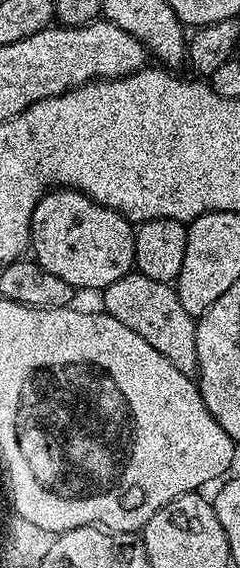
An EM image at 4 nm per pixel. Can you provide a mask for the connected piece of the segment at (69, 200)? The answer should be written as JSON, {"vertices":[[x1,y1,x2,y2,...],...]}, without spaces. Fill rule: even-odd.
{"vertices":[[58,187,44,194,40,203,36,203,36,211,32,211,30,249,33,260,44,267,44,271,52,271,52,275,64,279,64,283,68,283,76,291,101,291,108,287,108,283,116,283,116,279,134,269,134,231,135,226,131,221,116,210,96,203,76,189]]}

